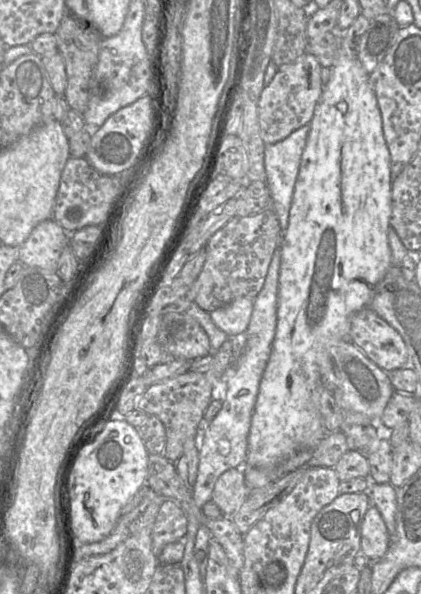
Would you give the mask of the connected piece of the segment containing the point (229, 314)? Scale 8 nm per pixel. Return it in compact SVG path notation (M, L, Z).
M241 297L209 314L213 323L229 338L235 337L246 331L253 312L253 304L254 299Z

